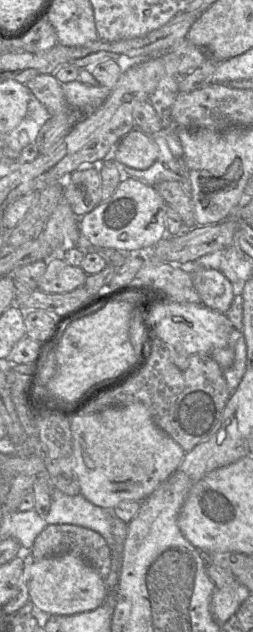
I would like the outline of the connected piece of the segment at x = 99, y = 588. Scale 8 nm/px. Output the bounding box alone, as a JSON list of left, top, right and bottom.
[29,555,108,615]

